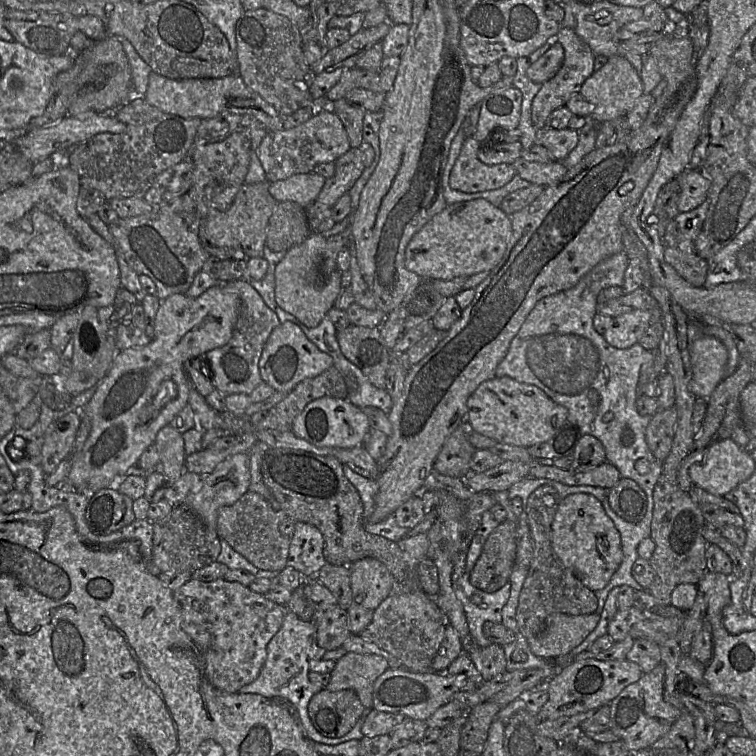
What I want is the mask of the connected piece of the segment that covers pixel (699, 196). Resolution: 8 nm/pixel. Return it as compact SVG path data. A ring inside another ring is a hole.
M689 167L676 179L680 185L678 199L678 210L680 212L689 212L707 199L710 179L699 169Z

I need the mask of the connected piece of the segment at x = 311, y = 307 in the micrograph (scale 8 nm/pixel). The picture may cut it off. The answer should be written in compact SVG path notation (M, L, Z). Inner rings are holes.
M319 233L311 235L301 244L290 248L275 270L275 298L277 304L294 315L309 328L317 327L334 306L341 290L342 272L337 269L327 278L320 273L320 263L327 238Z

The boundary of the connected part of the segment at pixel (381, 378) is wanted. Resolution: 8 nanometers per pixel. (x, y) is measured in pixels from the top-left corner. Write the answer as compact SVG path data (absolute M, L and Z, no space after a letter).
M350 324L337 331L337 340L343 355L359 367L375 387L386 389L386 375L393 353L381 336L380 327Z

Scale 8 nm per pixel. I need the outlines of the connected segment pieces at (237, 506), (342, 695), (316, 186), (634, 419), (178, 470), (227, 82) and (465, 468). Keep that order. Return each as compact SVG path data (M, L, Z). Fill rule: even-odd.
M248 491L236 503L219 509L217 534L236 552L261 570L281 572L287 566L290 539L280 532L280 524L288 518L282 510L275 510L260 494Z
M323 689L309 701L308 714L314 728L323 736L340 738L349 733L364 712L356 692Z
M313 173L295 174L286 179L271 182L269 192L279 202L291 201L302 207L316 201L326 178Z
M623 250L597 264L574 287L538 301L512 340L507 355L496 369L497 377L508 376L518 382L535 385L542 389L555 403L564 406L568 410L567 421L577 426L581 435L590 434L597 438L604 446L606 462L618 469L621 478L633 480L647 497L646 513L643 519L635 524L623 520L613 512L609 506L607 495L601 502L605 513L612 518L614 526L620 534L623 559L607 585L594 592L598 602L595 611L597 615L601 615L607 596L614 587L627 585L635 591L645 590L633 578L632 567L639 558L637 553L639 543L645 538L650 538L654 506L653 491L663 468L663 462L653 456L645 440L645 431L651 416L641 416L636 408L640 369L643 364L651 360L652 353L644 349L639 342L627 349L615 348L605 340L603 335L596 331L593 324L594 317L598 313L597 298L599 293L610 286L623 286L624 273L628 263L629 258ZM607 412L612 412L614 417L612 421L605 423L603 422L603 416ZM642 458L647 459L650 463L647 474L639 474L635 468L636 461Z
M170 424L163 427L154 442L159 456L159 469L169 485L175 483L185 471L185 444L181 433Z
M155 72L149 75L144 99L159 110L182 118L213 118L221 113L249 115L262 123L267 131L283 130L283 117L260 95L249 89L239 74L222 78L170 79Z
M460 424L444 442L433 470L446 476L464 478L470 473L470 461L475 451Z

